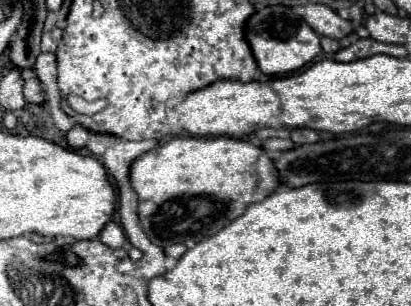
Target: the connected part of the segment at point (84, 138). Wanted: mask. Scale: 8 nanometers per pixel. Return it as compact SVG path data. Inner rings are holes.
M81 125L73 127L71 131L67 131L67 143L73 147L73 149L83 149L89 141L89 131L85 131Z

